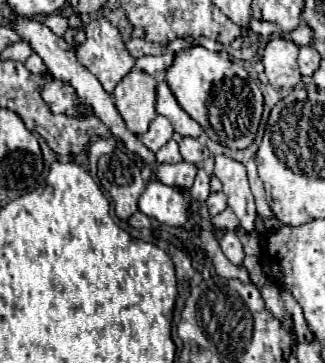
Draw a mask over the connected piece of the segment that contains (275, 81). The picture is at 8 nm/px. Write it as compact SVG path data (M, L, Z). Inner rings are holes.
M276 36L264 46L264 72L268 76L269 84L276 90L290 90L300 84L300 70L296 58L298 46L292 40L286 40L284 36Z

